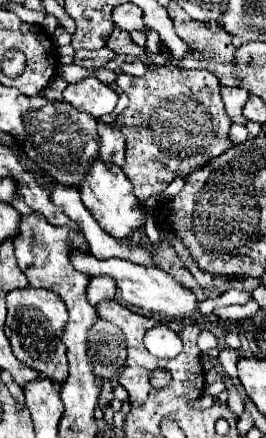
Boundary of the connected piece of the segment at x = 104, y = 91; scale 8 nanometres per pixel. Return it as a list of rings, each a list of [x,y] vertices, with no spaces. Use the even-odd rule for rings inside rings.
[[[88,77],[76,85],[68,85],[68,89],[64,91],[64,99],[82,113],[90,113],[96,119],[112,115],[118,103],[118,95],[96,77]]]

